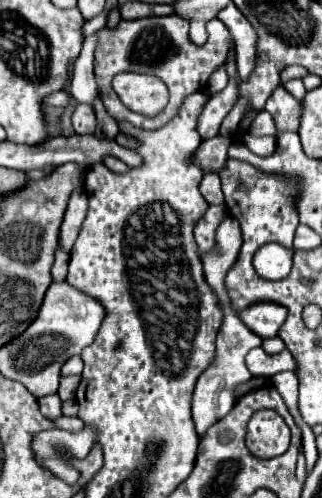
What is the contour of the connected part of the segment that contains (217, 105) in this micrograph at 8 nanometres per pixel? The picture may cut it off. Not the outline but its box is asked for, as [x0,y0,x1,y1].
[197,74,237,140]

